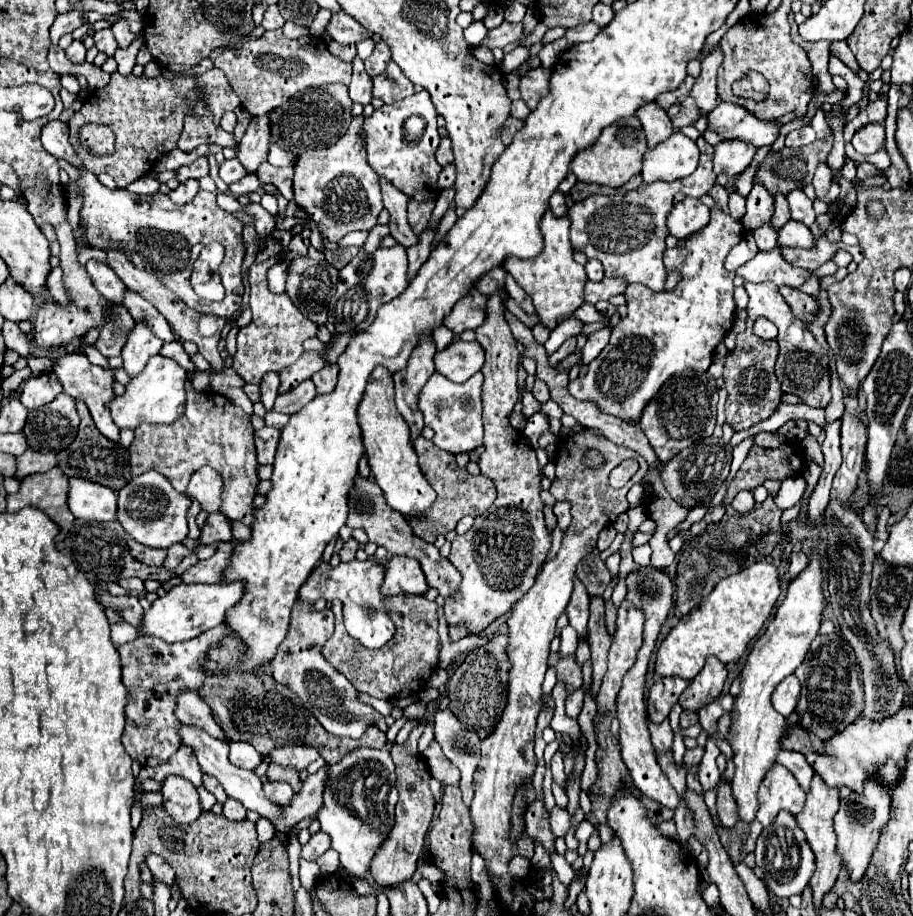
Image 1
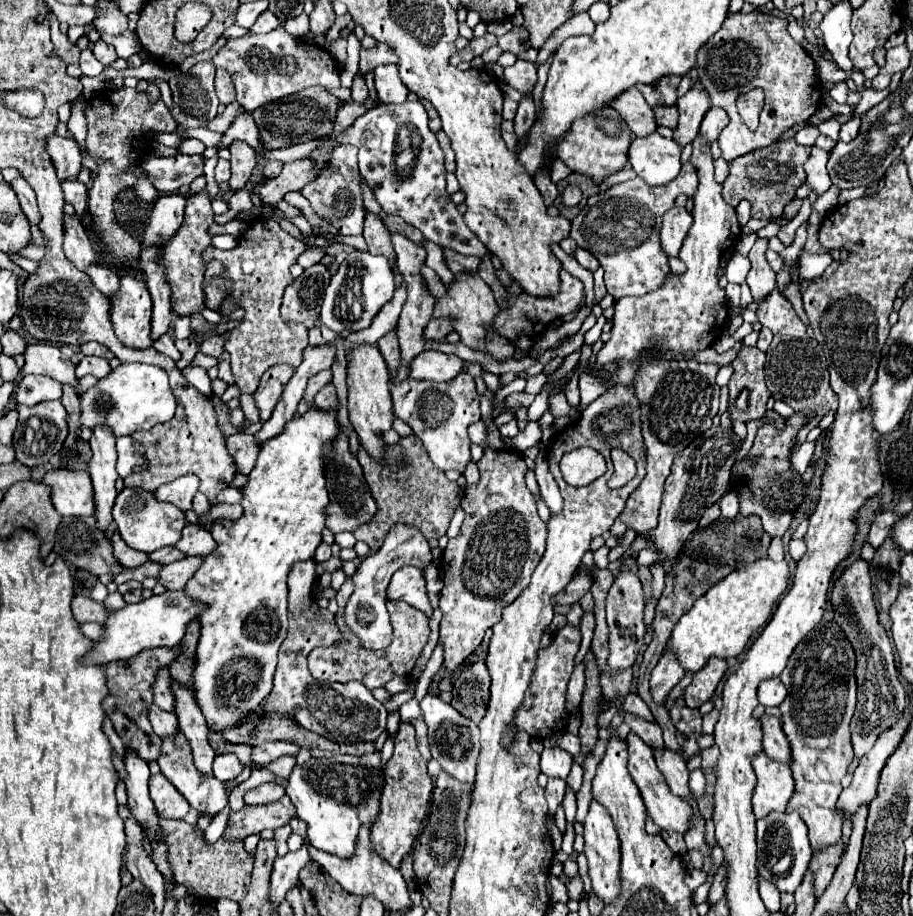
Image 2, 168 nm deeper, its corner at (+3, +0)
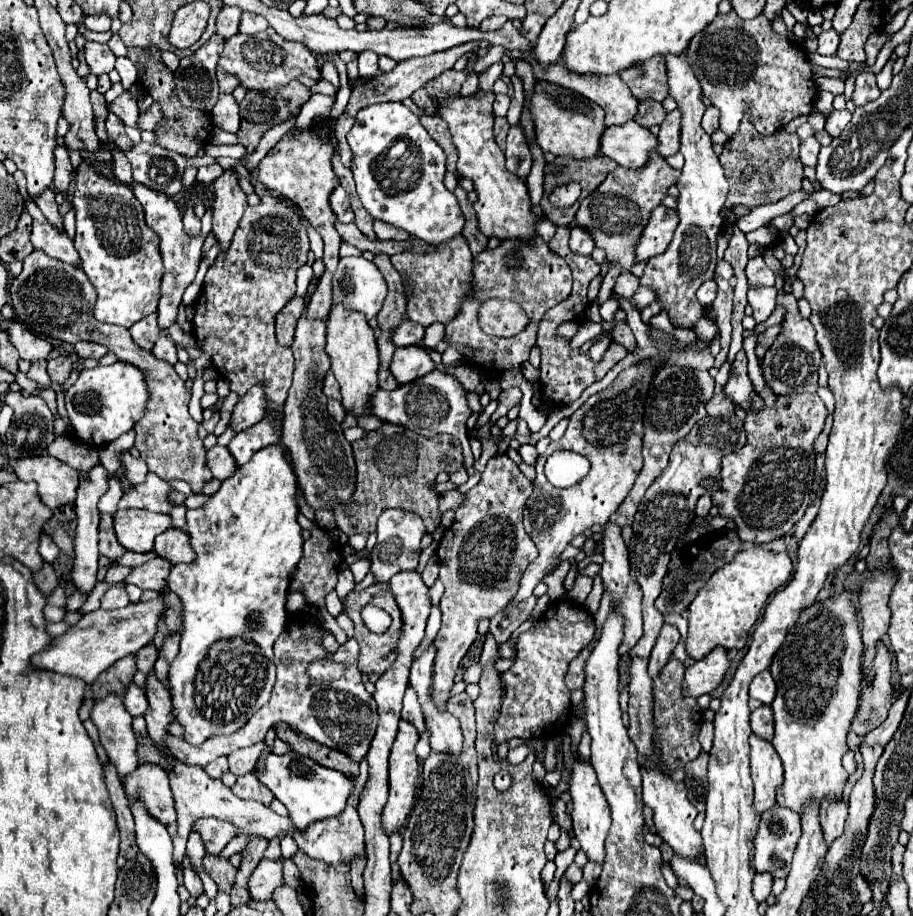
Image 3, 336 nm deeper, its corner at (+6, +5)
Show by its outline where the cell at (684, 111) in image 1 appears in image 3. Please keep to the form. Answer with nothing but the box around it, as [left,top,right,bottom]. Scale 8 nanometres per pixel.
[633,101,665,127]

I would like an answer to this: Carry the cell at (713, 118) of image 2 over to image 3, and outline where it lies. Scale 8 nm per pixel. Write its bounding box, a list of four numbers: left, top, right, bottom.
[703,107,719,135]

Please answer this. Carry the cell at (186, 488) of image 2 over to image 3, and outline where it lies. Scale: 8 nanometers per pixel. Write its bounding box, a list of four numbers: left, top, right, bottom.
[117,473,173,513]

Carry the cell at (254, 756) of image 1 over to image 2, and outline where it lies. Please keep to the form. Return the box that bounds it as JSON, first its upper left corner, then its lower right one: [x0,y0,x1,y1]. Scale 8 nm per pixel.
[214,754,244,782]

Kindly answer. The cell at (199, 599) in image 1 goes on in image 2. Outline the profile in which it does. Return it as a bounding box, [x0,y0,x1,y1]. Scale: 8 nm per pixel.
[86,592,202,664]

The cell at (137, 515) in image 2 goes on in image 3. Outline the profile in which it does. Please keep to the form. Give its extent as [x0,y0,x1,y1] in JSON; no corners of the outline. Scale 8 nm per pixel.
[113,509,171,553]

